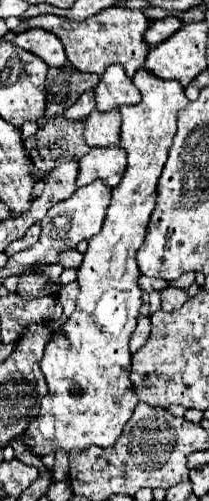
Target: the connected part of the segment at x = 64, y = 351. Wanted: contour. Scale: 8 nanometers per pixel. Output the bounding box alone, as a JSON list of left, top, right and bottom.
[22,69,188,457]

